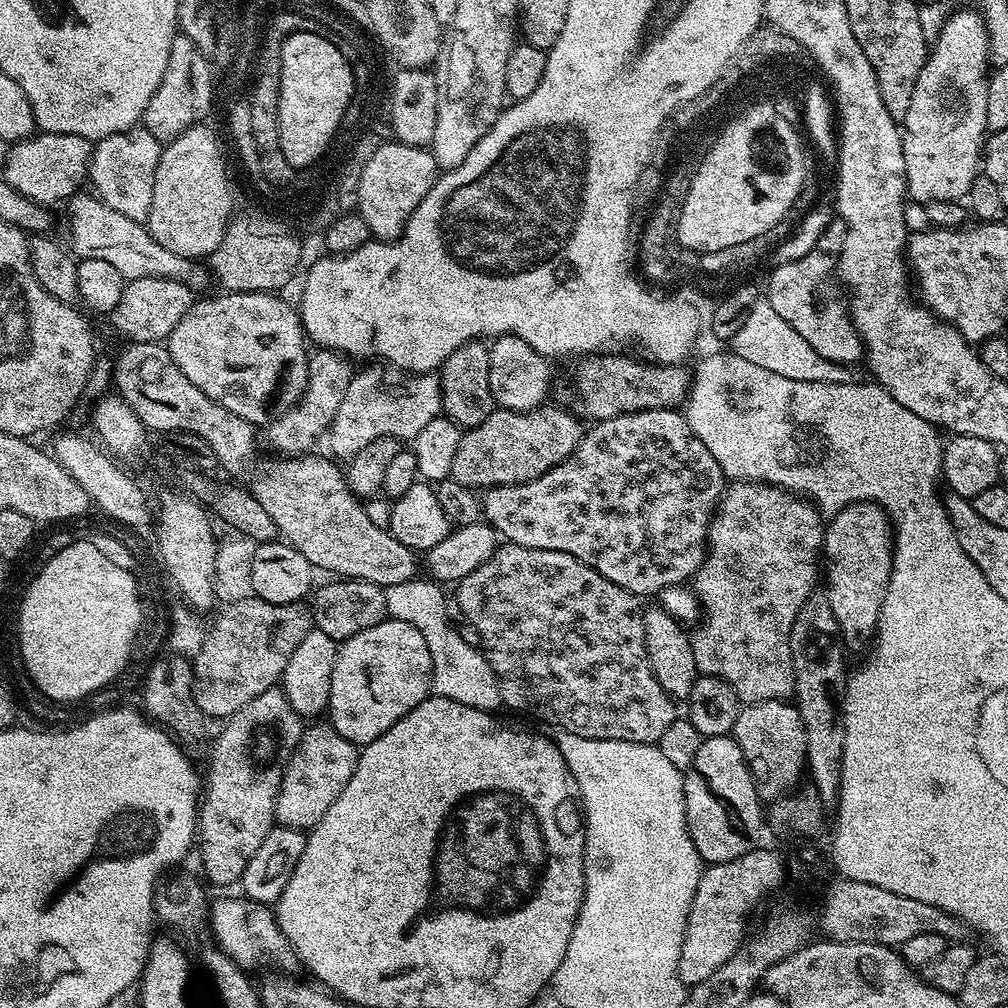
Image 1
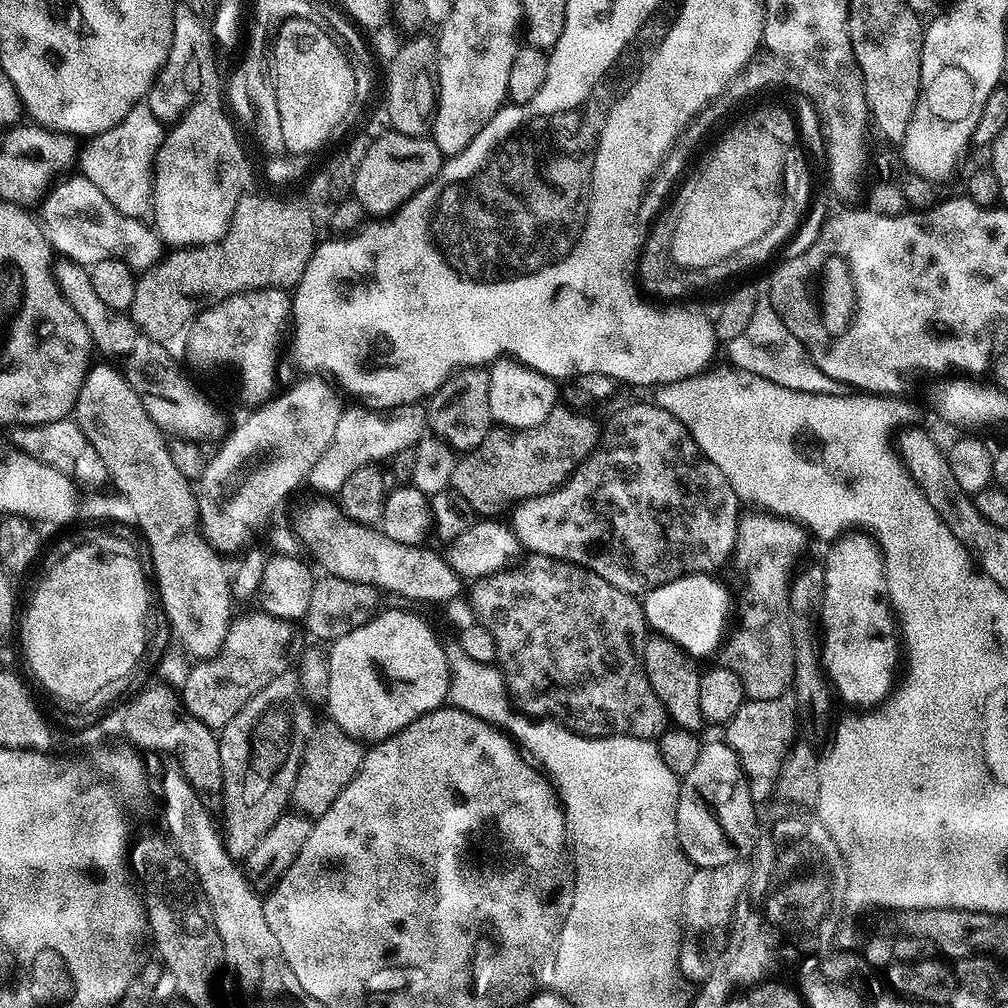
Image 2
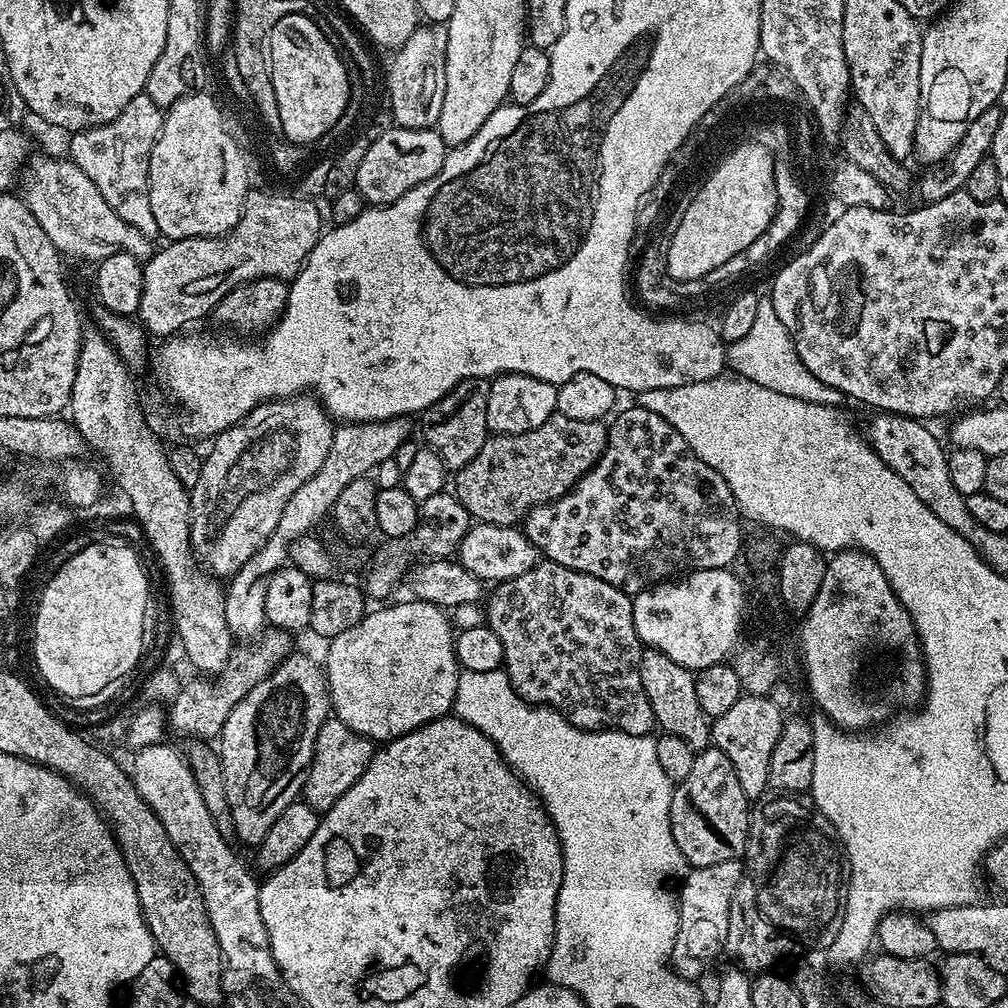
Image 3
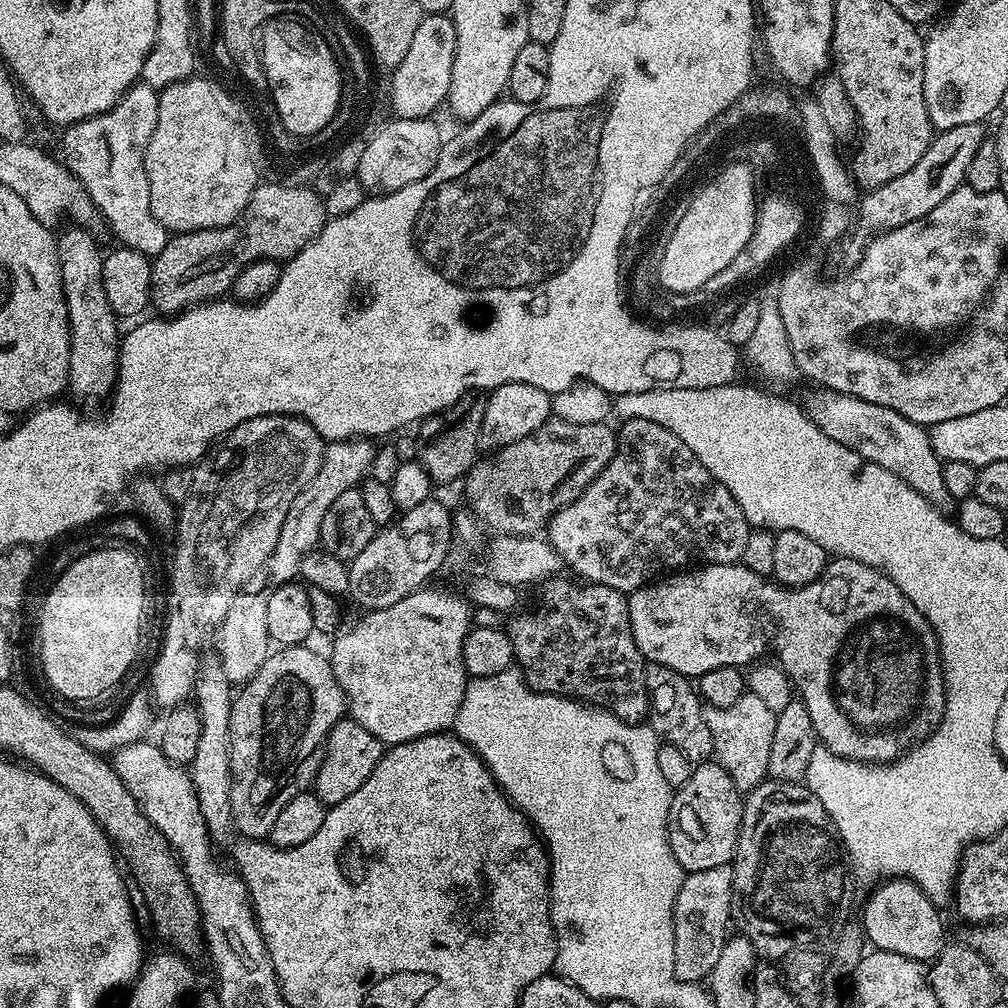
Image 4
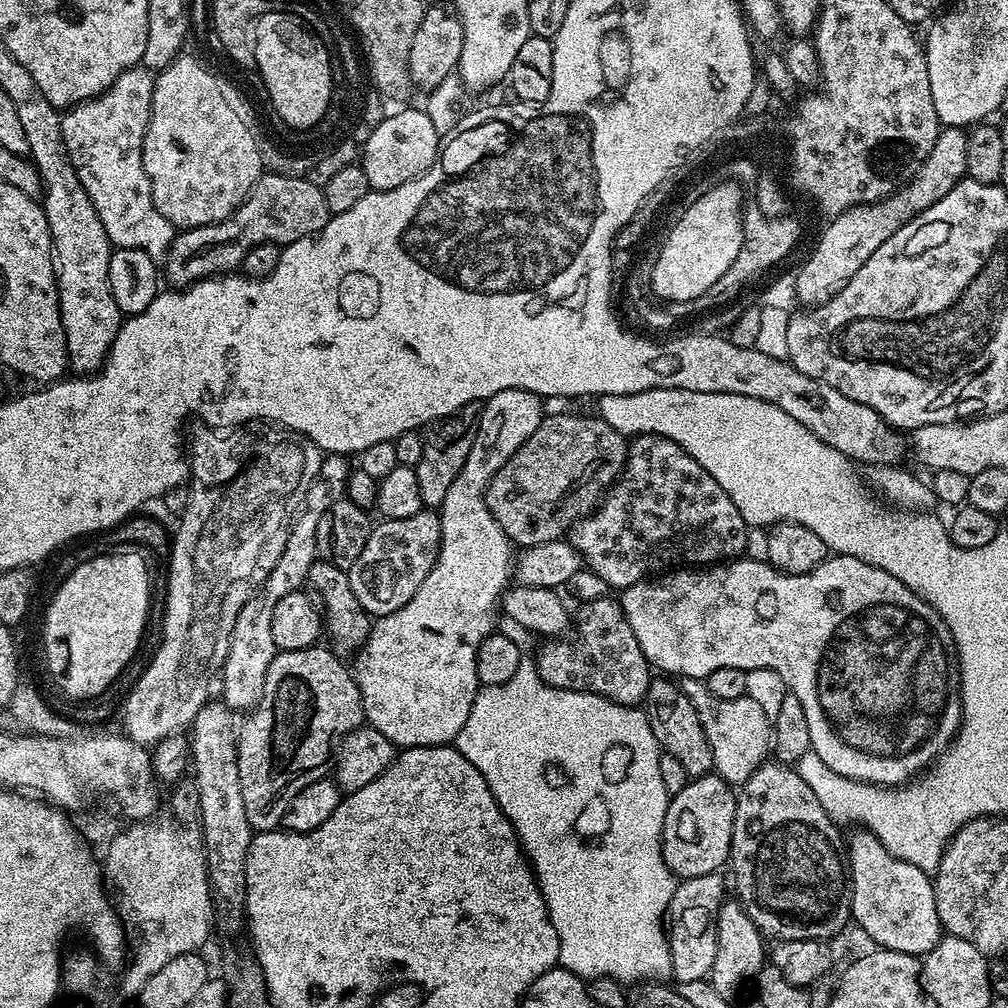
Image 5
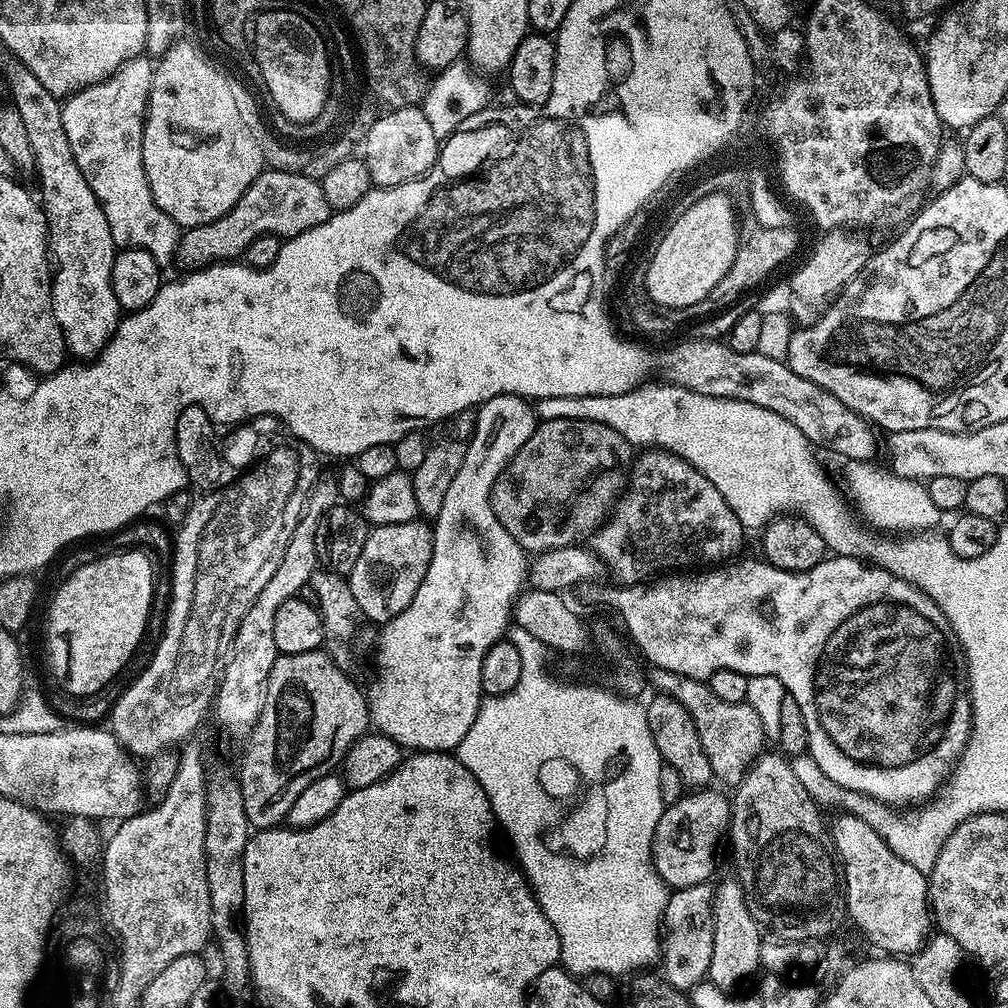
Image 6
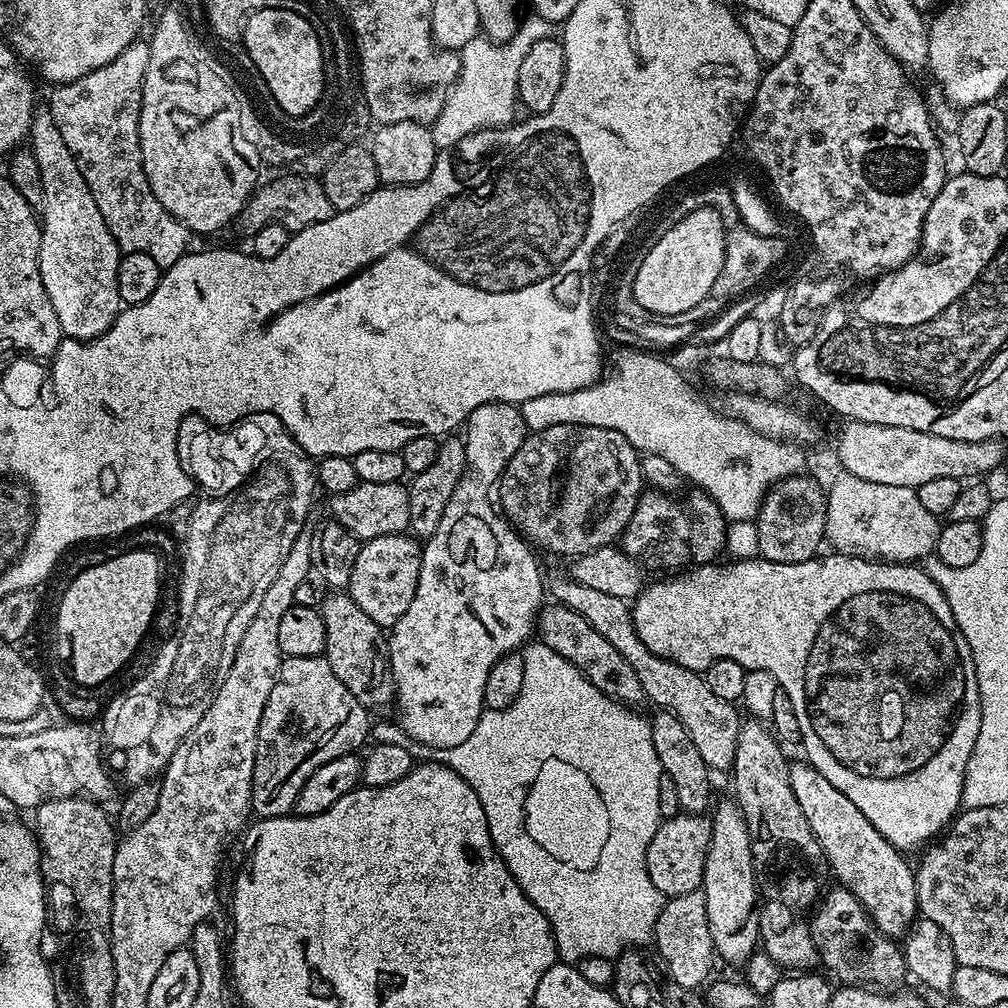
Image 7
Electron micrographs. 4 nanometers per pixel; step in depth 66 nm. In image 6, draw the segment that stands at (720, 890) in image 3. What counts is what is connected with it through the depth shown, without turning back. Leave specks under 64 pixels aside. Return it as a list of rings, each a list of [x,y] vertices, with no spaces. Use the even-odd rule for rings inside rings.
[[[711,883],[677,888],[668,897],[662,921],[662,964],[664,979],[681,990],[695,989],[707,977],[710,958],[714,954],[714,922],[712,921]]]

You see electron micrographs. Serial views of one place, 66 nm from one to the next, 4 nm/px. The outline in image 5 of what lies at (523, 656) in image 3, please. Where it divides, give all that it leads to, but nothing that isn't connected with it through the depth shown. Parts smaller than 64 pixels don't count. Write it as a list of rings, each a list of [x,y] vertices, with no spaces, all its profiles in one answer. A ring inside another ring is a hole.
[[[600,596],[590,601],[577,616],[575,613],[574,620],[580,623],[580,637],[573,644],[567,644],[564,638],[541,643],[544,645],[535,661],[544,683],[552,688],[593,692],[631,708],[643,705],[654,672],[642,654],[642,646],[638,646],[638,638],[634,638],[634,630],[630,630],[630,622],[619,599]]]

